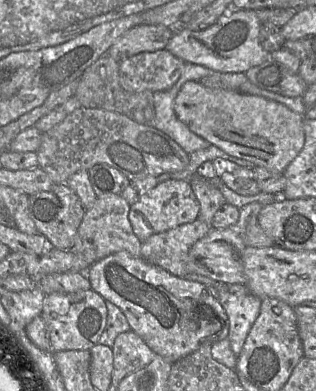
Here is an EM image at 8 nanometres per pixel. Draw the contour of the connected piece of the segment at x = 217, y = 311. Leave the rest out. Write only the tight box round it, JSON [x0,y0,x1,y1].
[86,251,229,363]

